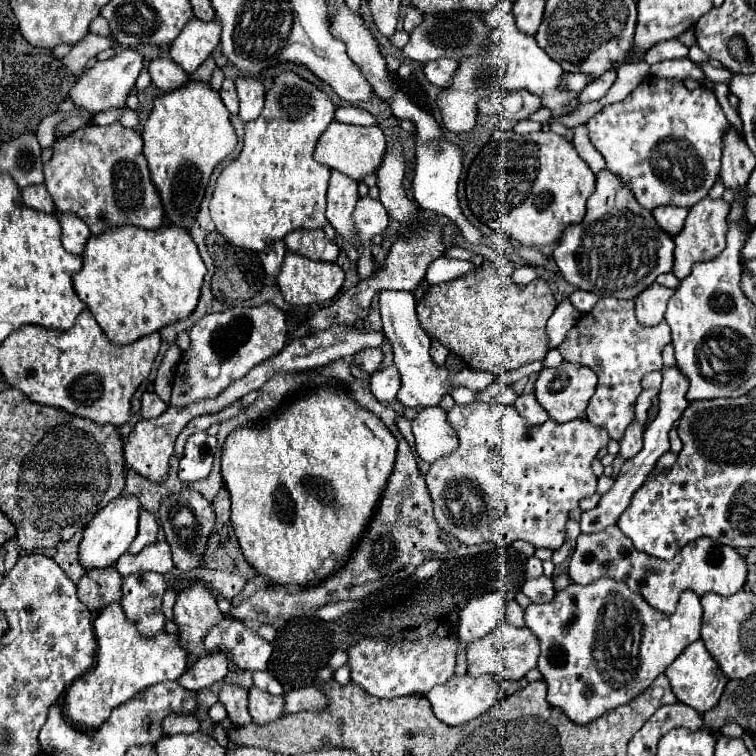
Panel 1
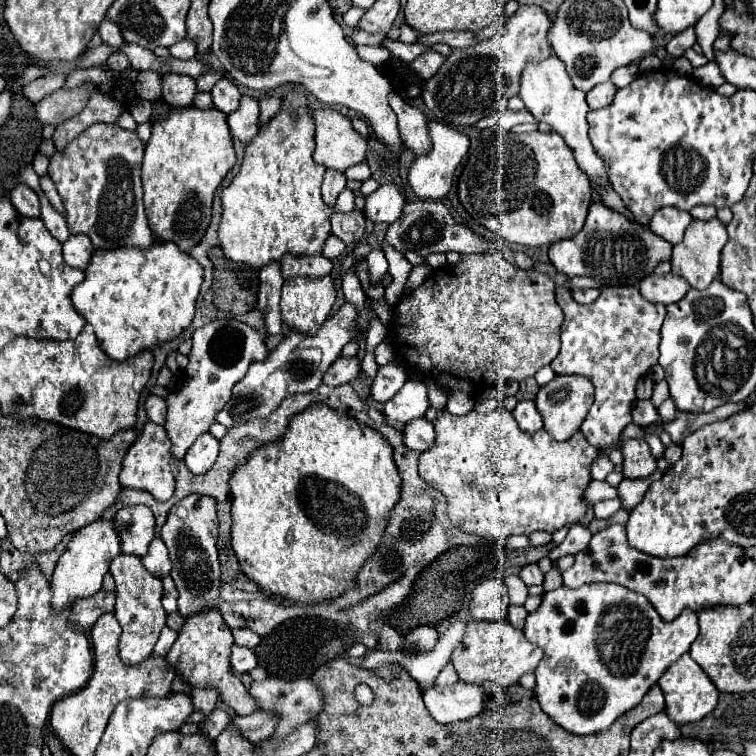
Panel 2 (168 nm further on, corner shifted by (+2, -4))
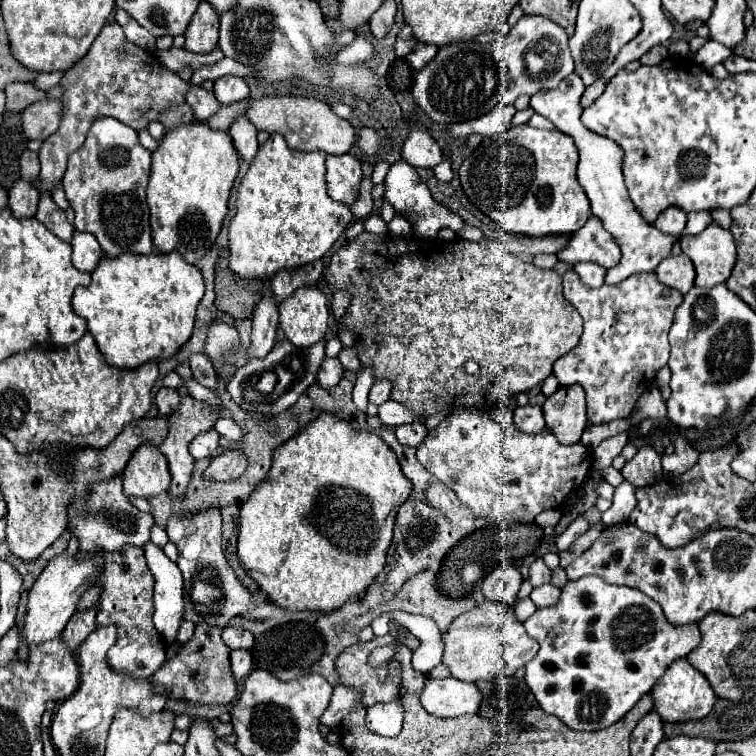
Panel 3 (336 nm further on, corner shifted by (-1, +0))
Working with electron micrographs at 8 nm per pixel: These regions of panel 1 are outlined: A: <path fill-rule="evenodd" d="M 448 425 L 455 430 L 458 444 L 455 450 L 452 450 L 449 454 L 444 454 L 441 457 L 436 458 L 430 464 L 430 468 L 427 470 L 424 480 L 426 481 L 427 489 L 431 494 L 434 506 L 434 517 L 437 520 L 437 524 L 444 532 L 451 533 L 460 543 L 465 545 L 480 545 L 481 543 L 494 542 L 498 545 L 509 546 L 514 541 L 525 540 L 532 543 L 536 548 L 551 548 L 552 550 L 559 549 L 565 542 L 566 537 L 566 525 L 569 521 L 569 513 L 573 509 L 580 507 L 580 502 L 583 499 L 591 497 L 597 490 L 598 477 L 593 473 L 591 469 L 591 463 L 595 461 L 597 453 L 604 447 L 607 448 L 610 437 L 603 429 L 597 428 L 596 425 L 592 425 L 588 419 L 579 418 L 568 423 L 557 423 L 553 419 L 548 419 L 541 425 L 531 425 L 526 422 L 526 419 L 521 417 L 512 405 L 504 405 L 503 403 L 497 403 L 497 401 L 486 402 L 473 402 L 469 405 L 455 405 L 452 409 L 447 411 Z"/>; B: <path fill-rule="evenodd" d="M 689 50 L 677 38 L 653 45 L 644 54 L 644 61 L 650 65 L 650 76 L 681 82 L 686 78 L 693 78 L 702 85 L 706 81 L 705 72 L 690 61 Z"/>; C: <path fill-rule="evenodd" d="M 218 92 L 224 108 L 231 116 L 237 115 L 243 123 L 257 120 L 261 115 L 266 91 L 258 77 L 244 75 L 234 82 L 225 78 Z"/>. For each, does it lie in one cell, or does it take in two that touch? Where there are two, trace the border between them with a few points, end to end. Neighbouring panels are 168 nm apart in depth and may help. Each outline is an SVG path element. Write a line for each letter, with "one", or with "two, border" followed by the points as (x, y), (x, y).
A: one
B: two, border (687, 57), (665, 59), (655, 62), (650, 66)
C: two, border (234, 82), (238, 100), (237, 114)

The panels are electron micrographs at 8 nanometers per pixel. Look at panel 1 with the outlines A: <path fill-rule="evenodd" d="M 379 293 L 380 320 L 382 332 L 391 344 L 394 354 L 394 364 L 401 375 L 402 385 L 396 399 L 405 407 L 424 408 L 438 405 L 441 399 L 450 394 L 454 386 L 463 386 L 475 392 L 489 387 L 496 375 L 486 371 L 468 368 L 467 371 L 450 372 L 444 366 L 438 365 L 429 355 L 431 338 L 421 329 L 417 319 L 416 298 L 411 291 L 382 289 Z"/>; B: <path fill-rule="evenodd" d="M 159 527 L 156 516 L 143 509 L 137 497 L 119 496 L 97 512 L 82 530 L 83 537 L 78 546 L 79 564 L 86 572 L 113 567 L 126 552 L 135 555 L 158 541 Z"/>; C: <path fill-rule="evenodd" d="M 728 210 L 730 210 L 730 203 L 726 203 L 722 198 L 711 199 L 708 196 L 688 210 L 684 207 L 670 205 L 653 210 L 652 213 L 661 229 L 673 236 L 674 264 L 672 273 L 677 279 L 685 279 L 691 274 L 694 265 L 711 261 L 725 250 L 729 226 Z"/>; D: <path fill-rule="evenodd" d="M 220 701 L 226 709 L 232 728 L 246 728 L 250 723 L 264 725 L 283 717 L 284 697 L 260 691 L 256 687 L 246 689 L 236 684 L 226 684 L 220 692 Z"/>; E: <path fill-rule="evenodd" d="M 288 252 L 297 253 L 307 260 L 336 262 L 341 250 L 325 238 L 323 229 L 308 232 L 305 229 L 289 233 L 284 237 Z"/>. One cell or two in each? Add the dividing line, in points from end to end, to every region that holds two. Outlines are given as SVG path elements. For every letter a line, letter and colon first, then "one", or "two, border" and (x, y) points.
A: one
B: two, border (142, 508), (138, 512), (137, 530), (128, 546), (128, 551)
C: two, border (688, 210), (682, 228), (673, 236)
D: two, border (248, 689), (246, 707), (252, 722)
E: one

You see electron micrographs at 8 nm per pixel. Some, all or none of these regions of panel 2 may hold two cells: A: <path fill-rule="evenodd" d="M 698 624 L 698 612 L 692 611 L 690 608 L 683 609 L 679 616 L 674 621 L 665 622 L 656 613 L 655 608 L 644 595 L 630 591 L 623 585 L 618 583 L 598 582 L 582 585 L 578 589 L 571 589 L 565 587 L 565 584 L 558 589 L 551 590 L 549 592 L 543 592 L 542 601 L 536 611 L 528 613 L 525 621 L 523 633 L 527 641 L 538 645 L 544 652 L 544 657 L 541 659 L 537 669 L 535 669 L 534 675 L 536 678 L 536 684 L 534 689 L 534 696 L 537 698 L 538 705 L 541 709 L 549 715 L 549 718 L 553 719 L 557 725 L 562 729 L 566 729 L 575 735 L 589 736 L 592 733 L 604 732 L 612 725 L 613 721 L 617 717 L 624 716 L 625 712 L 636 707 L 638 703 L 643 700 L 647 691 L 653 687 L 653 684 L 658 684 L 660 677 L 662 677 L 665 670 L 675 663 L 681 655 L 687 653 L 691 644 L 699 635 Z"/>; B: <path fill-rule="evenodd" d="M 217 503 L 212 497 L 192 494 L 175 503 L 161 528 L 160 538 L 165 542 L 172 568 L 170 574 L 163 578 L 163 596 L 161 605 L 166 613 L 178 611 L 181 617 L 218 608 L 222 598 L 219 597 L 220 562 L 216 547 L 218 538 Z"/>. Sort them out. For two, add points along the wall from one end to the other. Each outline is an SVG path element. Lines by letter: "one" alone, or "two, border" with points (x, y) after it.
A: one
B: two, border (170, 574), (178, 592), (178, 610)

